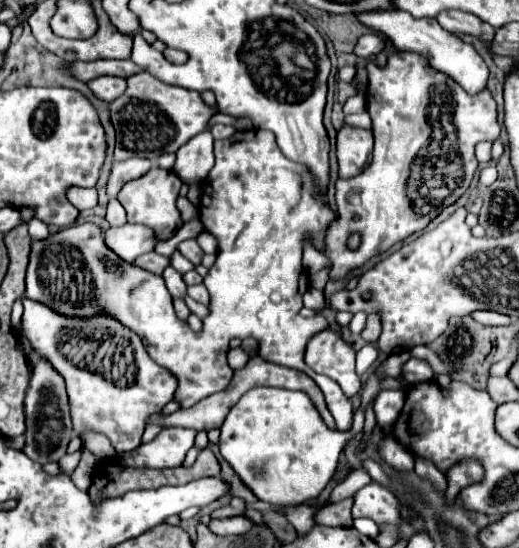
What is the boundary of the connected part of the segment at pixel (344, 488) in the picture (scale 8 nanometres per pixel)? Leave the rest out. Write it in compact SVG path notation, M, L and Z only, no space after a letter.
M358 467L356 471L350 471L348 477L340 485L336 485L336 489L332 491L330 501L340 501L340 499L346 499L346 497L352 497L360 487L368 485L370 481L372 481L370 475L362 467Z

